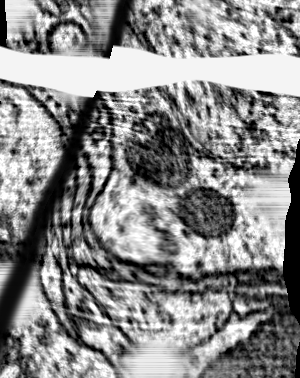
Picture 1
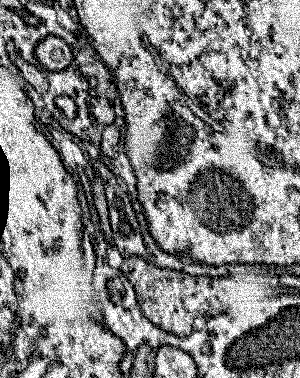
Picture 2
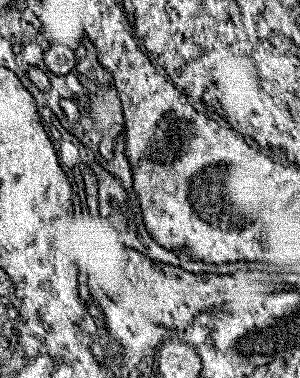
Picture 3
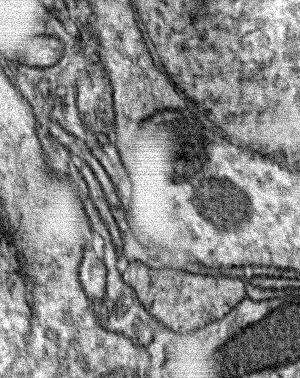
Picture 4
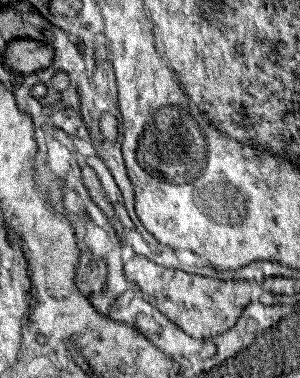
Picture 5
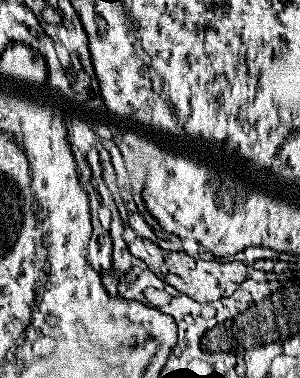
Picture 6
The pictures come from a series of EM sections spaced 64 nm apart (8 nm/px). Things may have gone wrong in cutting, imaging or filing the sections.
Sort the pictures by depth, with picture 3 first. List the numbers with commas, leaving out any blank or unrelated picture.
3, 2, 1, 4, 6, 5

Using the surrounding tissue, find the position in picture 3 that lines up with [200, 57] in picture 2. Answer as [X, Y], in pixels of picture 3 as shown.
[196, 57]

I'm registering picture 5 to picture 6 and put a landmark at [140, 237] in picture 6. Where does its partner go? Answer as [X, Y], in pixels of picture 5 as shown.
[137, 255]

